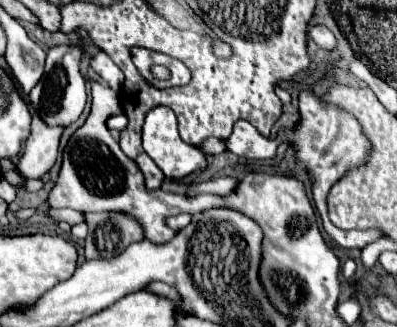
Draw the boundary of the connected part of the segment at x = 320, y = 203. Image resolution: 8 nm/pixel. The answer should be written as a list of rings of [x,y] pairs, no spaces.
[[[301,92],[299,96],[299,122],[293,128],[287,130],[279,130],[277,134],[277,142],[287,142],[293,146],[295,150],[295,162],[301,164],[303,168],[311,170],[311,192],[313,192],[313,200],[315,206],[321,214],[323,220],[323,228],[325,232],[343,248],[363,248],[369,242],[375,242],[377,238],[381,238],[379,230],[365,230],[365,232],[351,232],[351,230],[341,230],[335,228],[335,224],[329,220],[327,216],[327,192],[329,188],[347,172],[347,168],[365,162],[365,156],[369,152],[369,142],[365,142],[365,136],[361,134],[361,128],[357,126],[357,120],[351,114],[345,114],[343,110],[329,106],[329,104],[321,104],[319,96],[311,94],[311,92]]]

